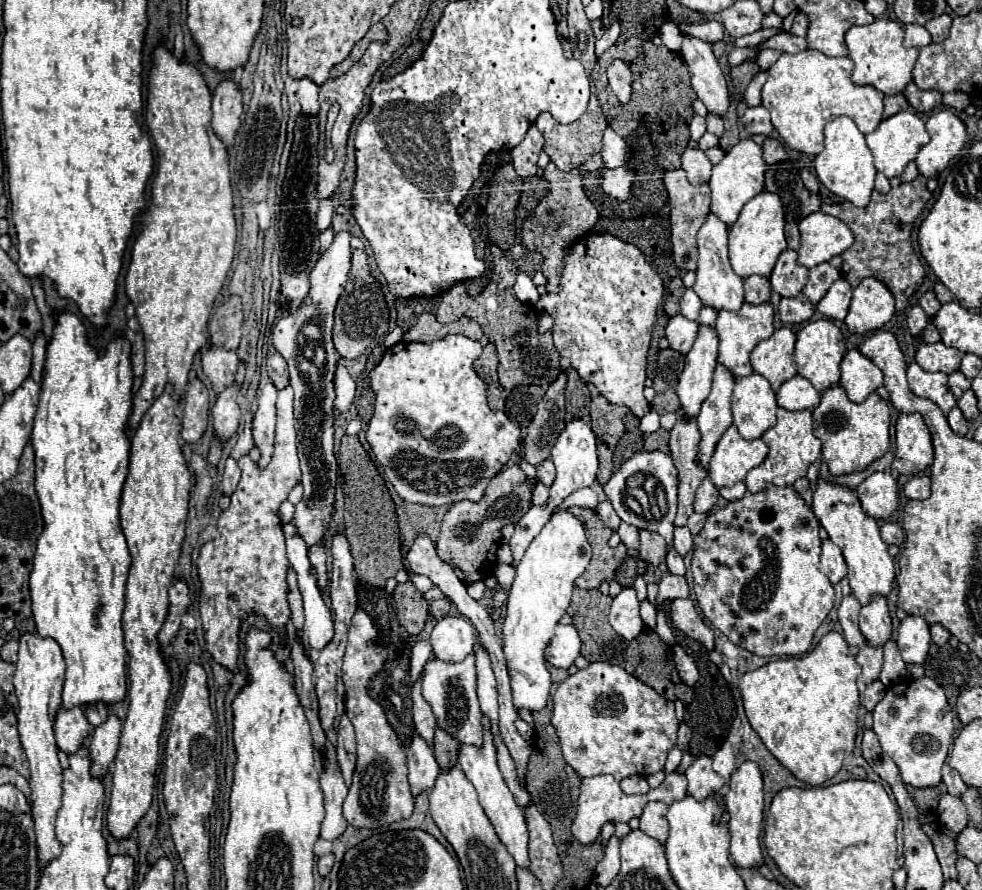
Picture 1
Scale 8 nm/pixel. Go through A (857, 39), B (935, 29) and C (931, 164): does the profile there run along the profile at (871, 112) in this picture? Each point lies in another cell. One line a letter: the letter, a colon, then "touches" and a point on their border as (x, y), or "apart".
A: touches (862, 84)
B: apart
C: apart

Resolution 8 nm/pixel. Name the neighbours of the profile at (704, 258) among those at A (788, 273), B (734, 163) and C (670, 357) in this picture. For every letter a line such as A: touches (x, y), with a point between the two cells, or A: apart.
A: apart
B: touches (719, 219)
C: apart

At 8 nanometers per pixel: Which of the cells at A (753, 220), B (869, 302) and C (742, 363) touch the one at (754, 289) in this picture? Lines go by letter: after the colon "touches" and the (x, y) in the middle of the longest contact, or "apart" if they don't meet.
A: touches (756, 275)
B: apart
C: touches (755, 304)

